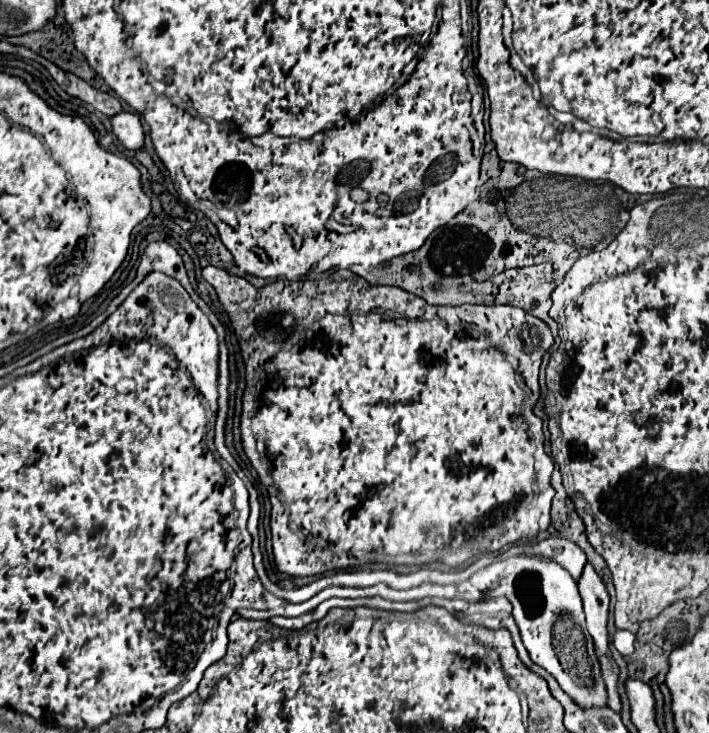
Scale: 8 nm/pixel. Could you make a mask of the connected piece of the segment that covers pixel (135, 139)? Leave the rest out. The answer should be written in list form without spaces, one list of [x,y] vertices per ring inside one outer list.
[[[119,112],[115,116],[111,116],[111,126],[113,126],[113,134],[117,136],[117,140],[129,148],[129,150],[139,150],[143,146],[143,128],[141,128],[141,120],[137,114],[131,112]]]

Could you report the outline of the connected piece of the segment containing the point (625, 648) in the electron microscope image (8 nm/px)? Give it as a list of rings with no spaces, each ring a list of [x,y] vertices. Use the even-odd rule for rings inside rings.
[[[617,630],[617,634],[613,636],[613,644],[615,648],[623,654],[623,656],[631,656],[635,652],[635,634],[625,632],[625,630]]]

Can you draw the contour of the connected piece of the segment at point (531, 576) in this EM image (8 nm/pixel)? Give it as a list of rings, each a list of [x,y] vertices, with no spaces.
[[[517,556],[503,562],[495,562],[479,570],[459,586],[423,584],[411,590],[393,590],[385,584],[377,584],[371,588],[331,586],[321,590],[317,596],[309,598],[307,602],[301,602],[301,614],[317,608],[327,598],[363,598],[363,596],[381,596],[393,602],[413,602],[427,596],[481,602],[481,600],[505,596],[513,604],[513,618],[521,630],[521,640],[531,660],[541,668],[545,668],[559,682],[559,686],[575,700],[579,708],[607,706],[607,688],[601,674],[601,664],[597,664],[597,658],[587,656],[585,614],[583,614],[581,596],[577,592],[577,582],[559,564],[553,564],[537,556]]]

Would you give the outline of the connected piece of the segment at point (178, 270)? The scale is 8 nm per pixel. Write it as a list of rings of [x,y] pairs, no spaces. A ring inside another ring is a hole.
[[[163,240],[161,242],[153,242],[153,244],[149,244],[145,248],[145,252],[141,256],[139,270],[137,270],[137,278],[135,278],[135,282],[131,286],[141,282],[141,278],[145,278],[149,272],[157,272],[157,270],[167,274],[167,276],[171,276],[171,278],[175,278],[175,280],[179,280],[183,284],[183,288],[189,290],[195,296],[191,284],[187,280],[187,272],[185,272],[181,256],[177,254],[177,250],[171,244],[167,244]]]

